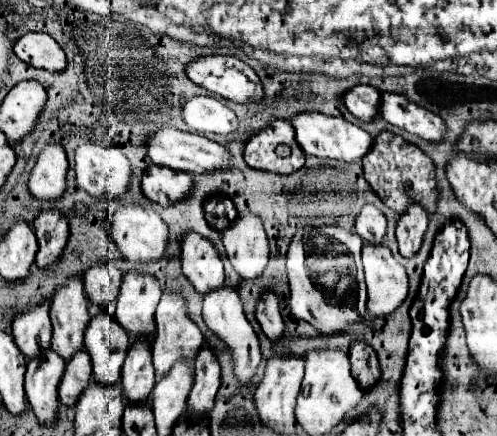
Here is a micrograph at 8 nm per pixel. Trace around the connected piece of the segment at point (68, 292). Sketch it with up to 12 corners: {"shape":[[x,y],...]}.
{"shape":[[80,275],[56,289],[50,347],[62,359],[84,347],[88,297]]}

